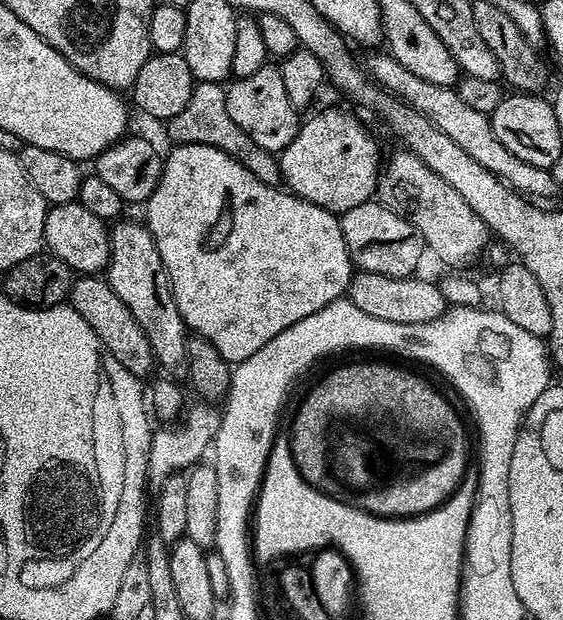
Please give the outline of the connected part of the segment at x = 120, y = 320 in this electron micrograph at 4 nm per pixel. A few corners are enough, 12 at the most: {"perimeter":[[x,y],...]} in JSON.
{"perimeter":[[73,278],[70,306],[131,375],[153,374],[146,333],[107,278]]}

